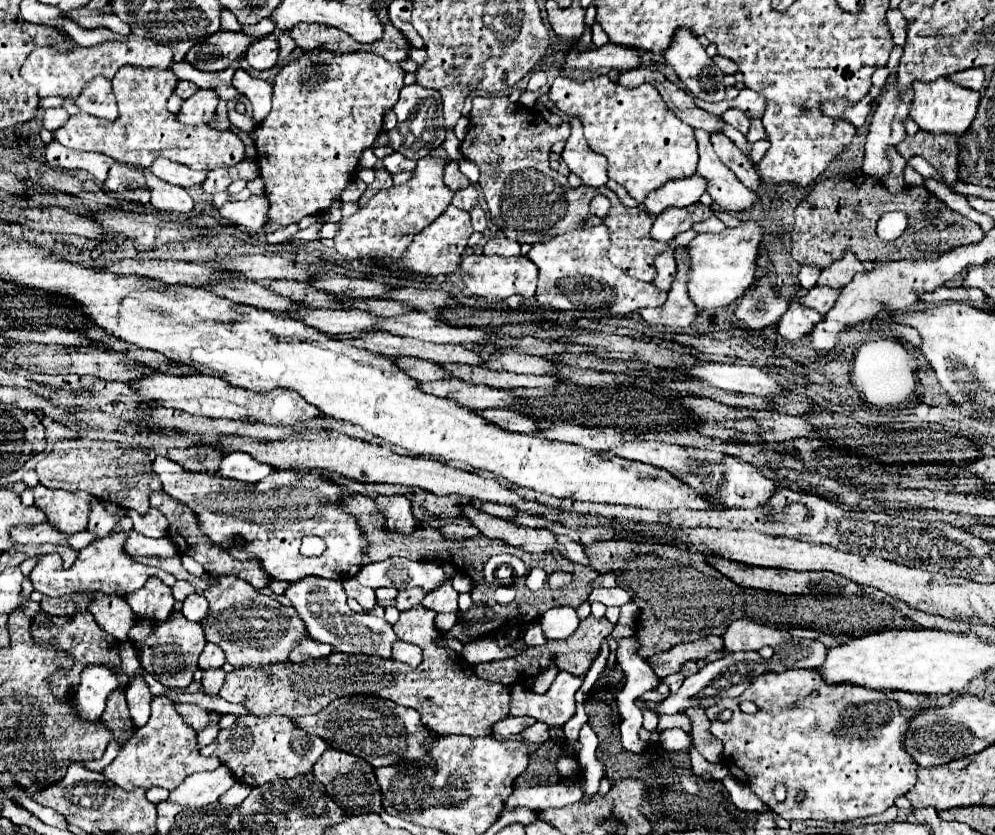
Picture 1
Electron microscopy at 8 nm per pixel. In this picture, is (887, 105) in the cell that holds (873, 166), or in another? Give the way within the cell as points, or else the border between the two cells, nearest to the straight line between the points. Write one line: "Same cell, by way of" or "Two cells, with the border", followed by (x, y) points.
Same cell, by way of (883, 136)

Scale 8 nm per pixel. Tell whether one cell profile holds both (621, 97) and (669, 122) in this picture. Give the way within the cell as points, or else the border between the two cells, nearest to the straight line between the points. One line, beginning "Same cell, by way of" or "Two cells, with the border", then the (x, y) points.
Same cell, by way of (629, 101), (662, 133)

